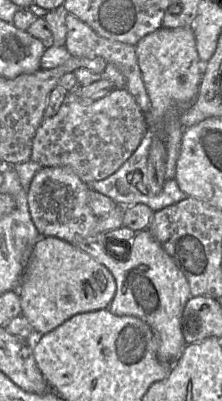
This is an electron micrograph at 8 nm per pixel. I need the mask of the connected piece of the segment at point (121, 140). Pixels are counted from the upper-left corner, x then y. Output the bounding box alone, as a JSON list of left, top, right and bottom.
[30,88,149,183]

